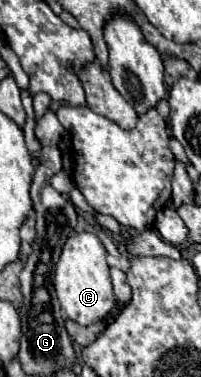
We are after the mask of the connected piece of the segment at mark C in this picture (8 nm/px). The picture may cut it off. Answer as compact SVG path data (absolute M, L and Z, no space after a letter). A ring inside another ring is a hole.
M80 232L66 240L60 254L60 262L56 266L54 288L64 314L82 326L104 320L104 316L116 306L110 282L110 268L106 264L106 250L98 236L90 232Z

